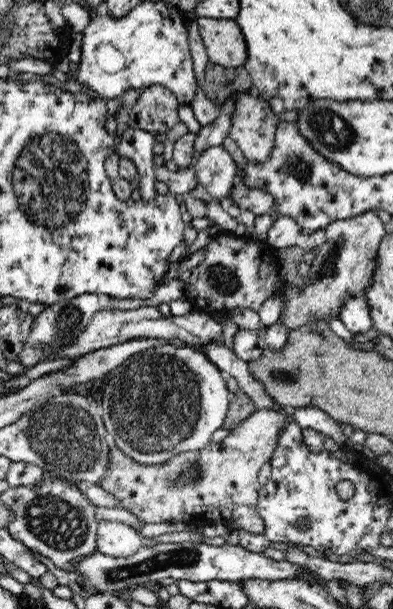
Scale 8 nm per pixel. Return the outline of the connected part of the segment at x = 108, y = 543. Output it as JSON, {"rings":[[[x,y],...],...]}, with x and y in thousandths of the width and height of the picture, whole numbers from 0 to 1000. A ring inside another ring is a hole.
{"rings":[[[300,856],[249,857],[247,901],[265,911],[321,916],[341,911],[366,893],[354,867]]]}

